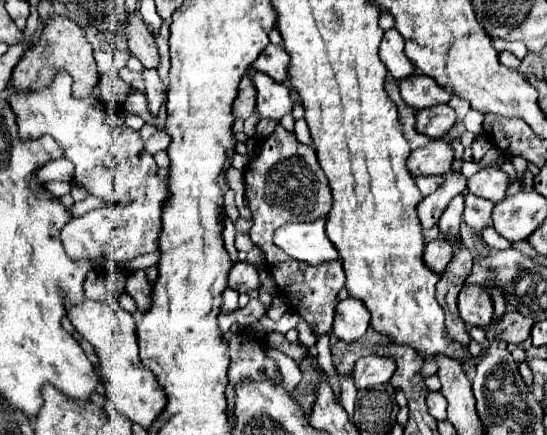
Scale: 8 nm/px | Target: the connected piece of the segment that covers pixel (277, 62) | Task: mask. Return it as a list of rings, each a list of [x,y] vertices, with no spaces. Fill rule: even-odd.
[[[268,44],[266,50],[258,56],[256,62],[252,62],[252,68],[258,72],[268,74],[274,82],[284,82],[288,78],[288,54],[284,54],[282,46]]]

